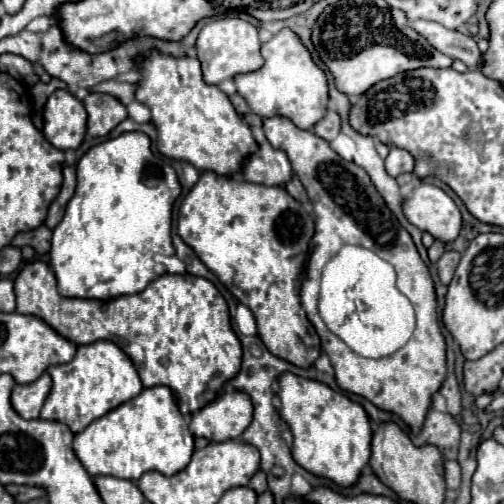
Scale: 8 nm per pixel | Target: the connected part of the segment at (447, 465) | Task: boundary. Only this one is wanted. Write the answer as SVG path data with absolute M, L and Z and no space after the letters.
M444 461L444 475L446 475L446 487L456 491L460 487L460 465L458 465L458 461Z

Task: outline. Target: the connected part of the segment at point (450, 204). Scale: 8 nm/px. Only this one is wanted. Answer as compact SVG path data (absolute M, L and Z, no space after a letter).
M420 183L410 197L402 201L406 219L420 231L428 231L444 243L454 241L462 227L462 215L454 199L432 183Z

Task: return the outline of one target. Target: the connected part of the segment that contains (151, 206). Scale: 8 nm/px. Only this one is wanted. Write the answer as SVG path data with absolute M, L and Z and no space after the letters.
M132 131L92 147L78 161L76 173L76 193L70 199L62 221L54 229L50 249L50 267L58 279L58 293L64 297L112 301L122 295L136 295L144 291L150 281L166 273L166 267L156 261L156 255L170 257L174 253L170 223L172 205L180 195L176 171L168 163L164 167L156 165L148 135Z

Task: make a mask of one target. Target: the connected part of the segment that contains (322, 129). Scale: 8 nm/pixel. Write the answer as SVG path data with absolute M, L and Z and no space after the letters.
M330 107L326 111L326 115L314 125L314 133L326 141L332 141L338 133L340 133L340 117L338 113Z

